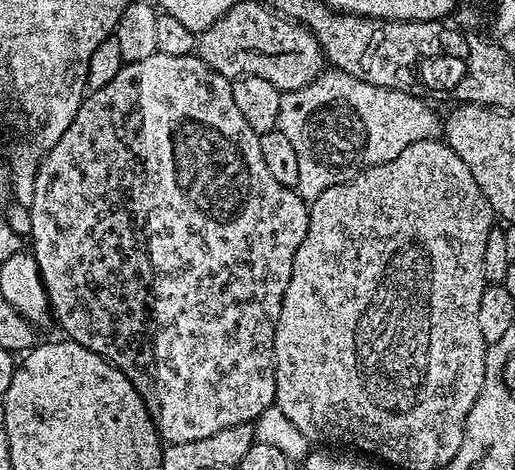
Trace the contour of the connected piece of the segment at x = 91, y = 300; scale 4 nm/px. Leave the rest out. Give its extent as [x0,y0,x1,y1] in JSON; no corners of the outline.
[27,53,309,443]

